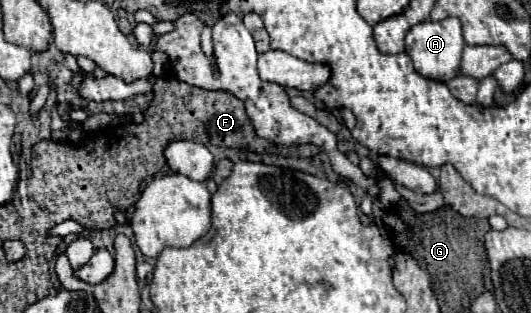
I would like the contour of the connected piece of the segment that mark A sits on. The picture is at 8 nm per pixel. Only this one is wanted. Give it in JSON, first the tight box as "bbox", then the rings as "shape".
{"bbox":[405,17,463,81],"shape":[[[447,17],[443,21],[423,21],[411,27],[411,31],[405,37],[405,51],[413,59],[415,69],[429,79],[439,79],[439,81],[451,81],[461,73],[461,55],[463,55],[463,31],[461,31],[461,21],[457,17]]]}

